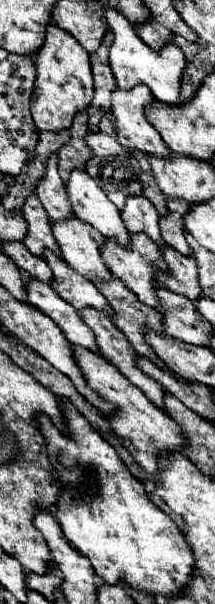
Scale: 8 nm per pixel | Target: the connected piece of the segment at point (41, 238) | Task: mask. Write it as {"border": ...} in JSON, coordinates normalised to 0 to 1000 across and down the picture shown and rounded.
{"border":[[[140,320],[140,326],[112,336],[112,363],[130,369],[130,389],[112,396],[121,412],[177,425],[205,422],[205,412],[233,412],[260,422],[279,422],[270,402],[251,399],[233,379],[233,359],[214,359],[214,349],[195,346],[195,336],[177,333],[167,320]]]}

